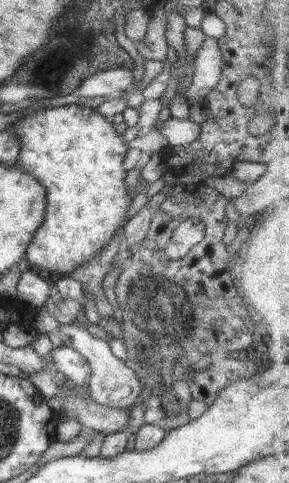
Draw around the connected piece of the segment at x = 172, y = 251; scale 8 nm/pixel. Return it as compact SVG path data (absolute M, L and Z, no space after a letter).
M194 217L181 222L174 229L169 242L166 244L165 255L170 260L180 260L190 248L201 241L204 230L204 224L200 220L195 220Z

